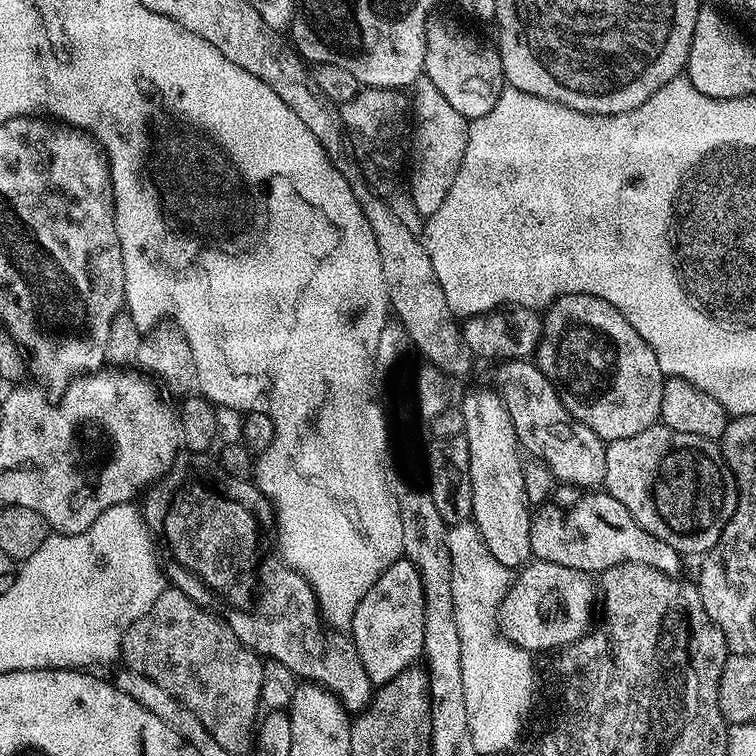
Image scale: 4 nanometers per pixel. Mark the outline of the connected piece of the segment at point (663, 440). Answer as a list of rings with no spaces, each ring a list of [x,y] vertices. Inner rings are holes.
[[[663,422],[650,425],[642,430],[642,434],[634,434],[634,438],[618,438],[607,445],[603,487],[630,510],[630,514],[646,531],[685,557],[699,557],[716,545],[740,497],[736,493],[734,474],[728,469],[717,441],[707,440],[698,434],[675,432]]]

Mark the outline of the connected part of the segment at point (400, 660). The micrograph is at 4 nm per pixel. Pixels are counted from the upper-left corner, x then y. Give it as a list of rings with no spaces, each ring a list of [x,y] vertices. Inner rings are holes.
[[[407,558],[394,560],[378,578],[378,582],[370,586],[368,596],[370,604],[372,600],[372,616],[358,614],[354,617],[350,636],[368,677],[374,682],[385,682],[411,667],[417,657],[424,656],[422,578]]]

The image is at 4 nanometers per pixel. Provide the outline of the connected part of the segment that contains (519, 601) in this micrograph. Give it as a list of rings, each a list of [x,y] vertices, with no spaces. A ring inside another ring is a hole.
[[[533,559],[515,577],[508,596],[501,603],[498,628],[505,639],[527,650],[552,648],[555,644],[567,646],[589,631],[595,604],[597,607],[598,588],[589,573]]]

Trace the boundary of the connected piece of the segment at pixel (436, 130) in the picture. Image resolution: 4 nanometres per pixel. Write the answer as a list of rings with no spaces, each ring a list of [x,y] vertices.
[[[421,75],[416,79],[414,91],[411,93],[410,104],[414,109],[414,132],[416,128],[416,137],[410,140],[410,172],[412,168],[412,177],[407,177],[406,184],[410,189],[410,195],[414,206],[424,217],[434,214],[442,202],[446,202],[446,194],[462,166],[462,158],[466,154],[468,145],[468,129],[470,121],[450,102],[446,102],[446,97],[430,82],[430,78]]]

